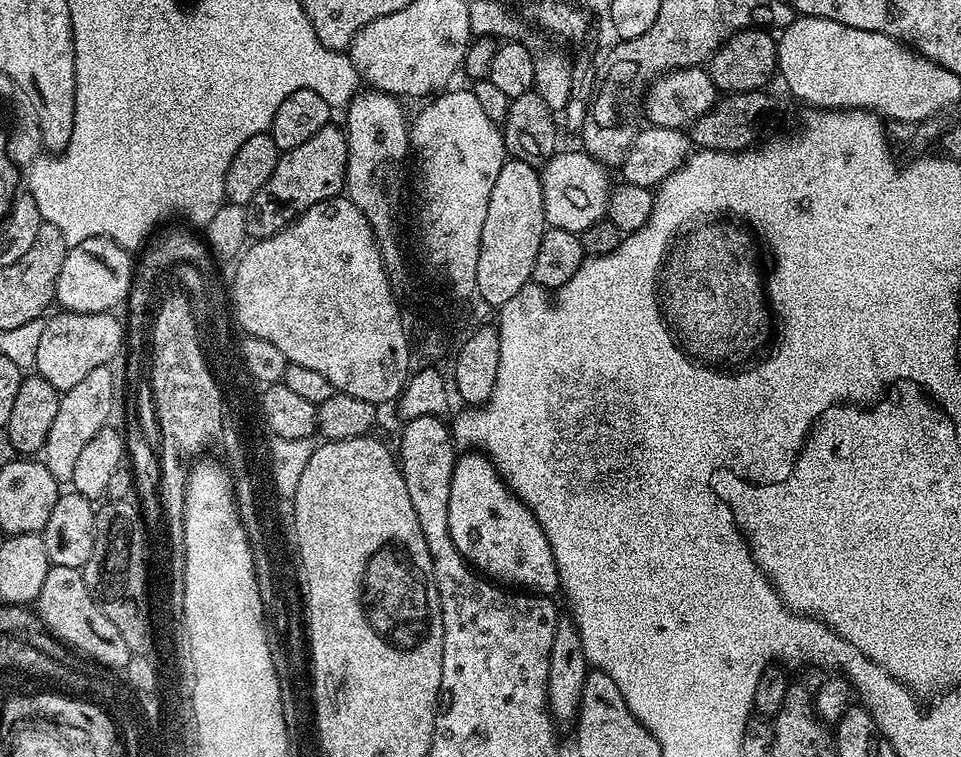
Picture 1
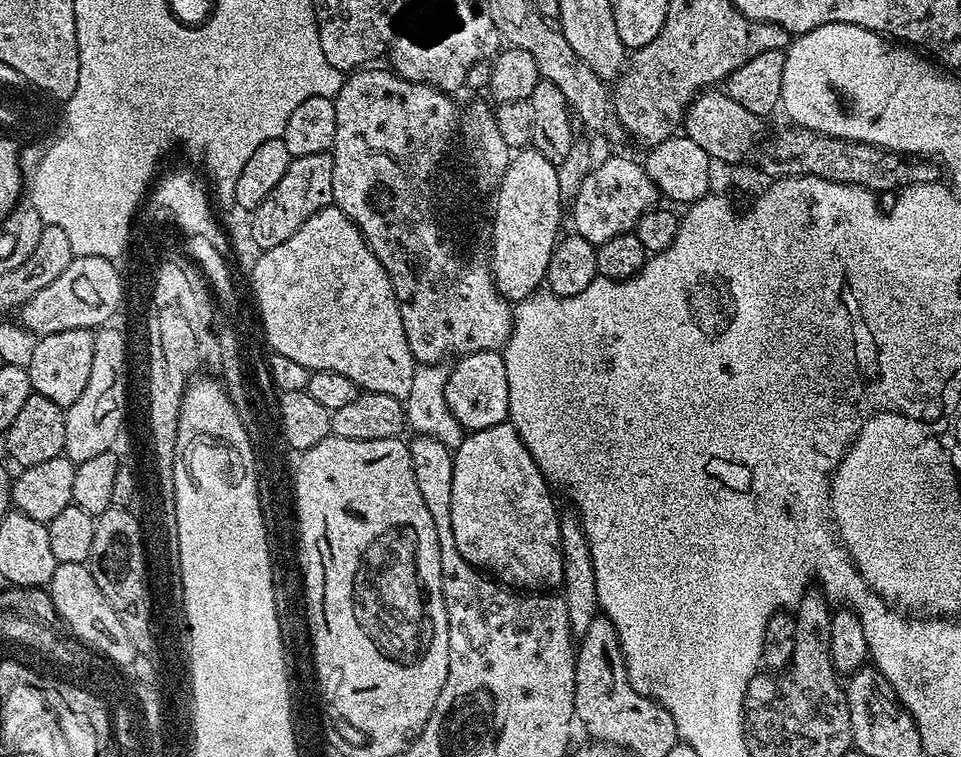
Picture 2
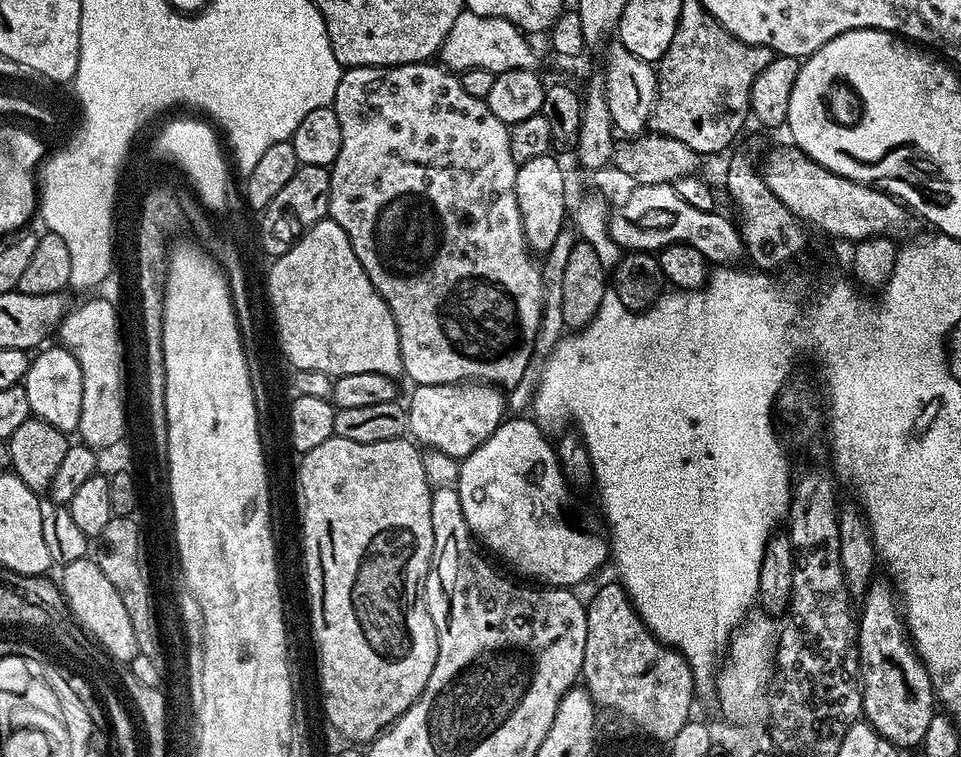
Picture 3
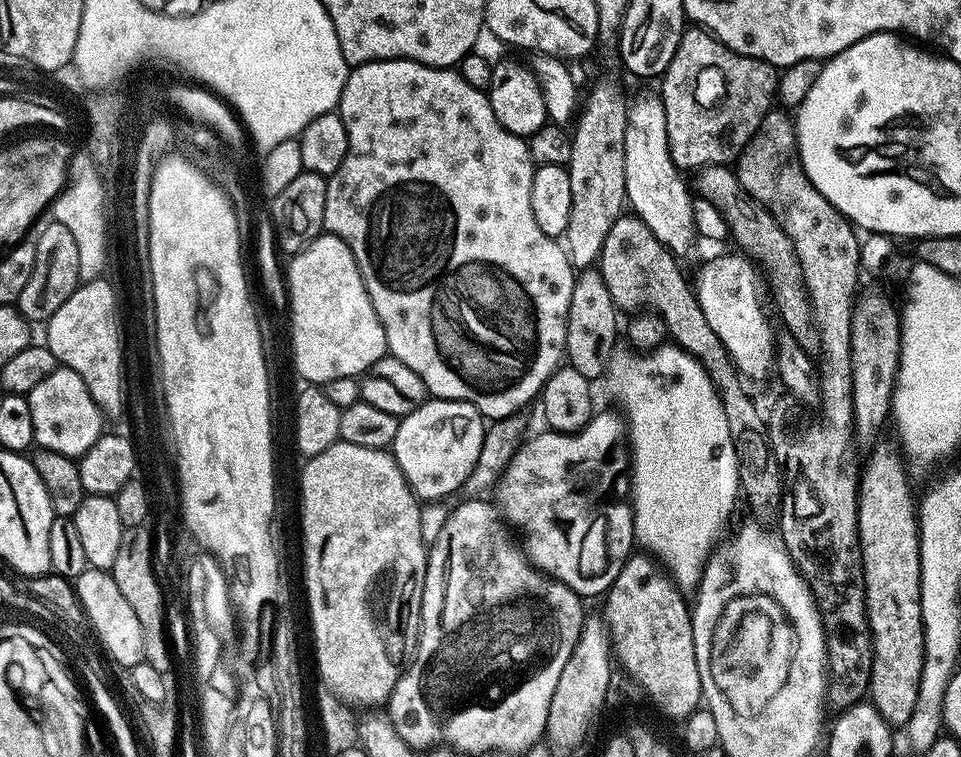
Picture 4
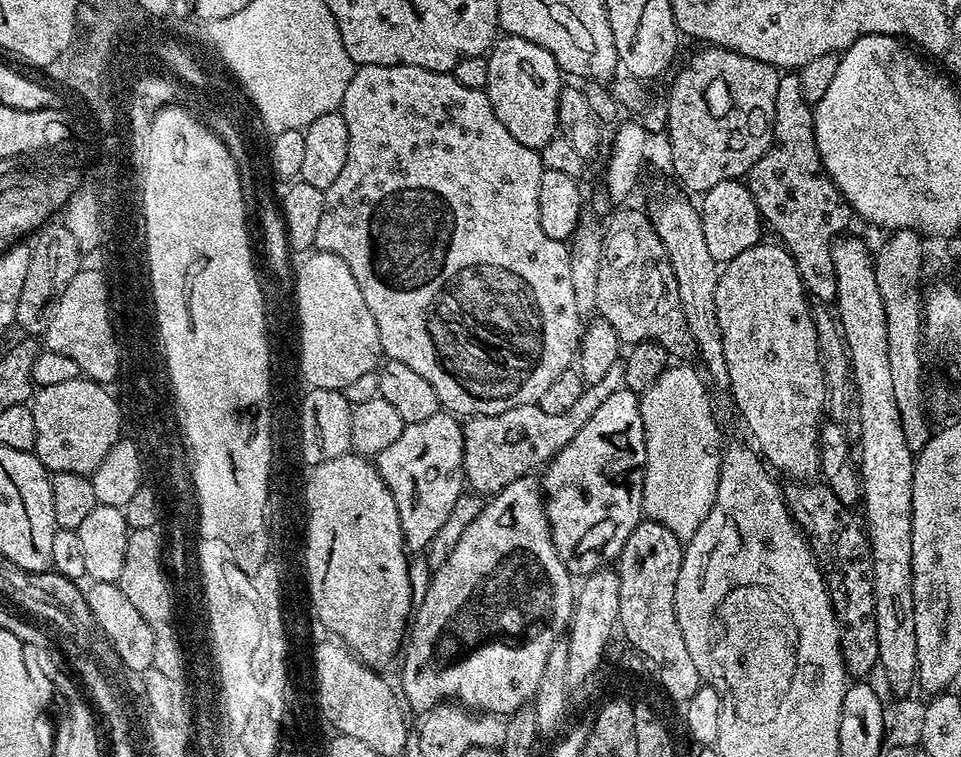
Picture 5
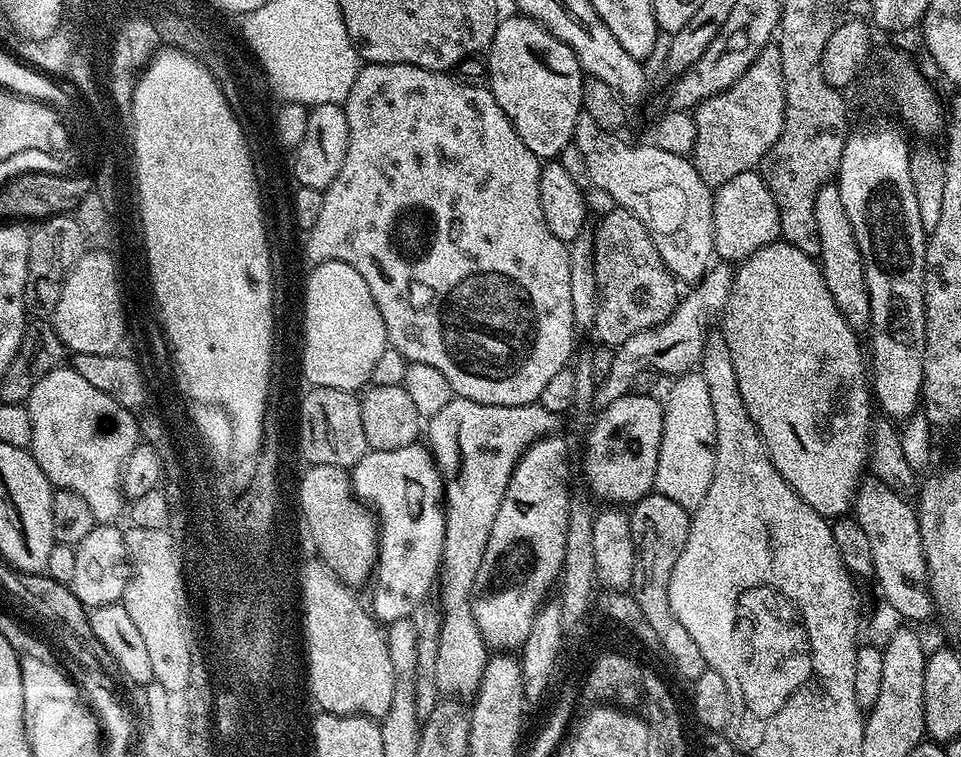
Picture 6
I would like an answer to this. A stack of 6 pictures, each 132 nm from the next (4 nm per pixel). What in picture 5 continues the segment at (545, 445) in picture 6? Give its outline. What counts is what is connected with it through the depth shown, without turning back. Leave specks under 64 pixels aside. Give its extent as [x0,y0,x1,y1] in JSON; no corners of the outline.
[398,474,576,718]

